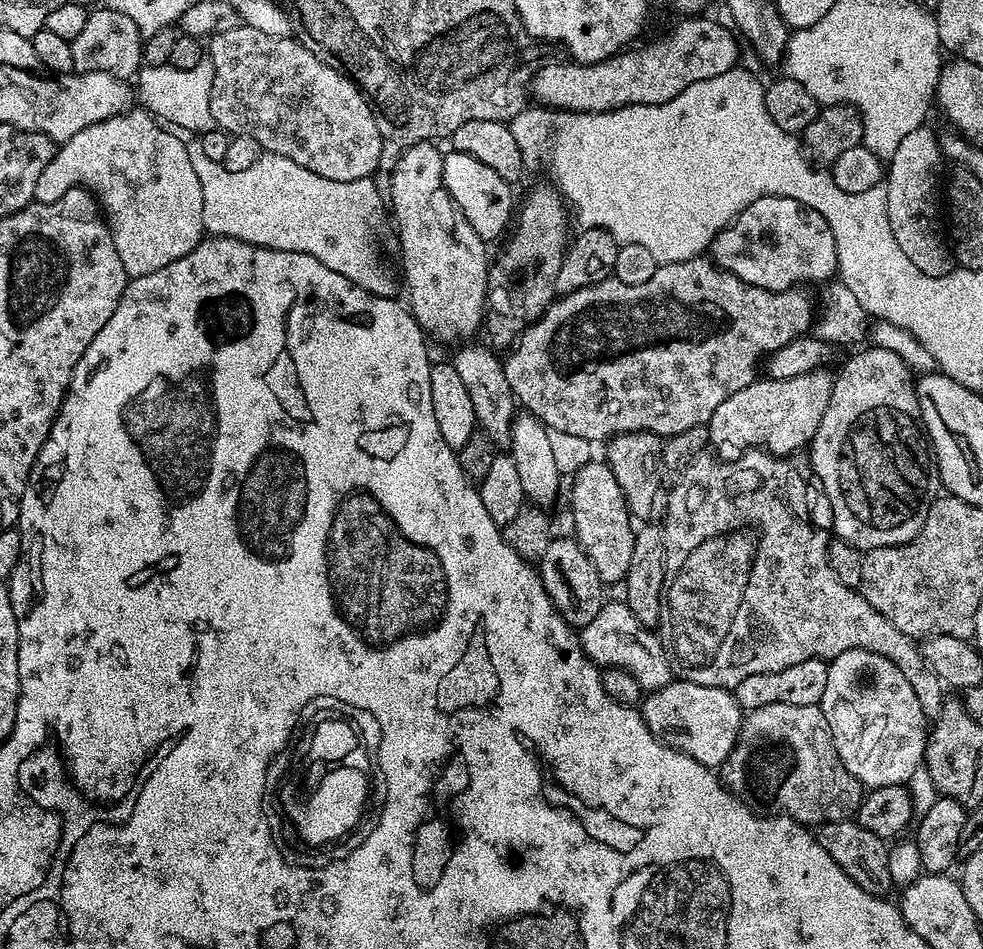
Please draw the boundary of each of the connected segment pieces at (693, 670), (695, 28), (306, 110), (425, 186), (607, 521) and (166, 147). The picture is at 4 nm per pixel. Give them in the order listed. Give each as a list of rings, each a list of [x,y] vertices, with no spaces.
[[[749,450],[737,460],[723,461],[715,455],[701,454],[696,456],[678,478],[675,484],[671,485],[668,496],[668,509],[664,512],[662,527],[664,530],[664,541],[666,542],[666,554],[664,555],[664,608],[660,611],[659,631],[666,645],[669,661],[674,669],[675,675],[686,682],[694,682],[698,686],[710,686],[711,688],[727,688],[735,690],[742,678],[750,678],[750,674],[766,674],[774,670],[786,670],[786,666],[798,666],[807,660],[822,660],[831,662],[838,654],[842,654],[851,648],[870,650],[874,654],[882,654],[890,658],[902,670],[902,675],[910,686],[914,686],[914,694],[918,694],[918,706],[922,706],[922,714],[928,717],[929,721],[937,720],[946,699],[946,686],[930,670],[930,666],[924,660],[924,653],[913,637],[902,634],[894,622],[890,622],[866,598],[855,588],[842,586],[838,582],[838,574],[828,561],[829,533],[815,528],[808,520],[800,517],[798,509],[792,505],[792,496],[788,491],[791,488],[800,488],[804,480],[800,472],[788,458],[773,456],[772,453],[763,450]]]
[[[704,18],[681,19],[684,21],[673,32],[641,48],[632,46],[621,50],[597,64],[541,63],[532,73],[531,99],[533,96],[536,99],[533,101],[568,114],[609,112],[631,104],[670,102],[678,98],[686,86],[694,86],[694,82],[702,82],[702,78],[718,78],[718,74],[737,67],[740,48],[733,29],[723,28],[716,20],[700,19]]]
[[[247,26],[231,28],[225,32],[219,30],[213,32],[212,41],[206,44],[206,58],[214,66],[214,82],[210,90],[210,114],[214,114],[216,127],[223,128],[232,136],[254,138],[254,142],[258,142],[264,152],[282,154],[282,158],[290,158],[290,162],[298,162],[298,166],[306,166],[306,170],[314,170],[314,174],[322,174],[322,178],[330,178],[336,182],[352,182],[358,178],[369,178],[373,175],[372,171],[380,164],[380,151],[386,147],[386,144],[376,125],[372,107],[369,106],[367,98],[361,94],[353,80],[348,79],[339,68],[333,66],[327,59],[317,55],[307,43],[299,44],[298,41],[292,40],[293,38],[288,36],[271,36],[260,28]]]
[[[432,142],[407,145],[392,168],[392,181],[388,184],[388,192],[386,188],[386,196],[390,201],[390,212],[392,208],[392,216],[396,219],[396,232],[400,235],[400,260],[404,263],[402,284],[403,287],[404,284],[408,287],[407,307],[431,339],[433,336],[436,340],[445,340],[446,343],[455,345],[457,342],[471,341],[475,337],[472,335],[481,331],[488,299],[490,252],[484,249],[487,248],[485,241],[472,229],[460,213],[459,206],[444,189],[444,156],[436,147]]]
[[[593,462],[582,466],[572,480],[572,528],[574,538],[582,550],[594,562],[605,585],[619,585],[630,570],[630,558],[634,554],[634,520],[624,501],[622,486],[609,470],[607,463]]]
[[[129,107],[117,116],[94,122],[94,126],[86,126],[86,130],[78,130],[74,138],[63,141],[35,183],[33,201],[53,204],[62,194],[78,187],[87,188],[95,196],[114,238],[114,250],[118,250],[118,258],[122,258],[122,266],[130,278],[154,274],[154,270],[162,270],[162,266],[178,262],[178,258],[190,254],[190,250],[194,250],[205,235],[202,186],[198,182],[198,174],[194,174],[194,165],[186,155],[186,146],[182,146],[174,134],[166,134],[160,120],[143,107]]]

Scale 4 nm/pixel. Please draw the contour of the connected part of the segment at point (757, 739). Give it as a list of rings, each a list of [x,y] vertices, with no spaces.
[[[775,704],[751,709],[741,719],[734,750],[730,750],[726,762],[720,765],[718,775],[724,787],[743,800],[753,812],[766,816],[788,816],[805,826],[819,826],[855,817],[860,801],[866,795],[860,780],[842,766],[819,704]]]

